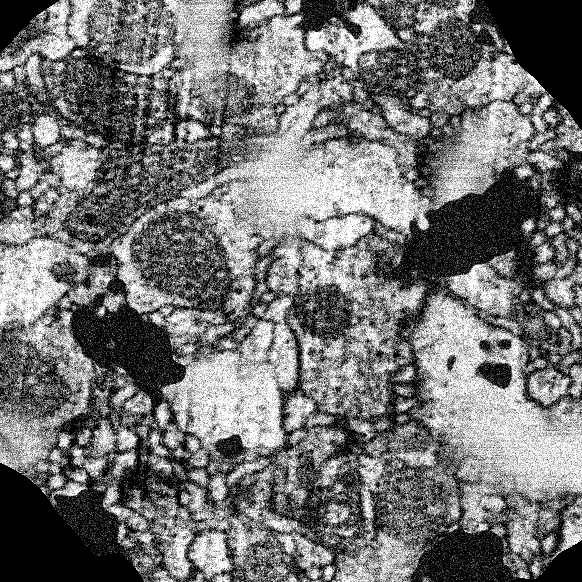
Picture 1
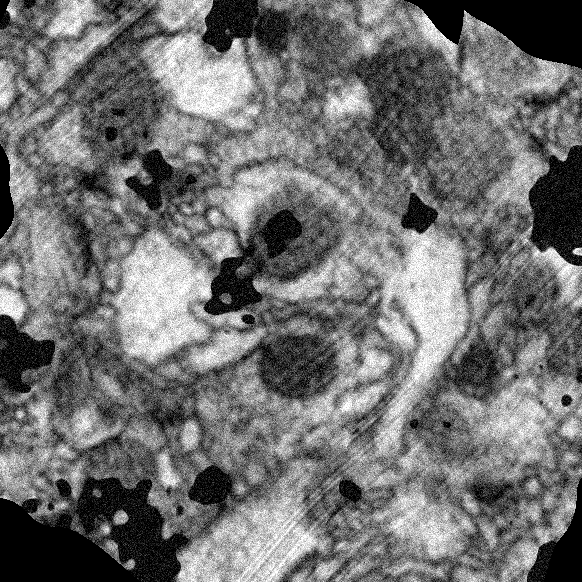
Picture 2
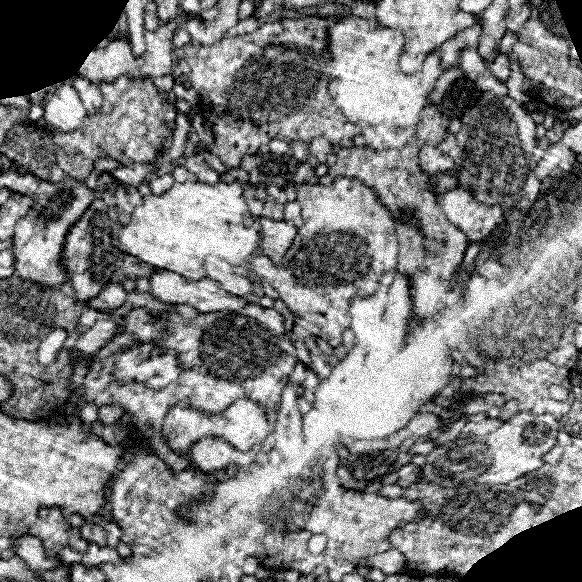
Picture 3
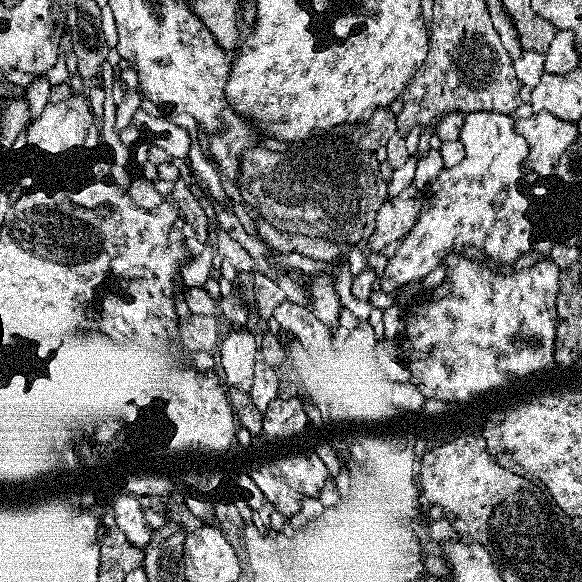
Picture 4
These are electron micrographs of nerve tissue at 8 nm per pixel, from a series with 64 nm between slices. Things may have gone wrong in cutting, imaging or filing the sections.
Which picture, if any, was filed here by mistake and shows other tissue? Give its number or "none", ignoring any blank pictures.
4

